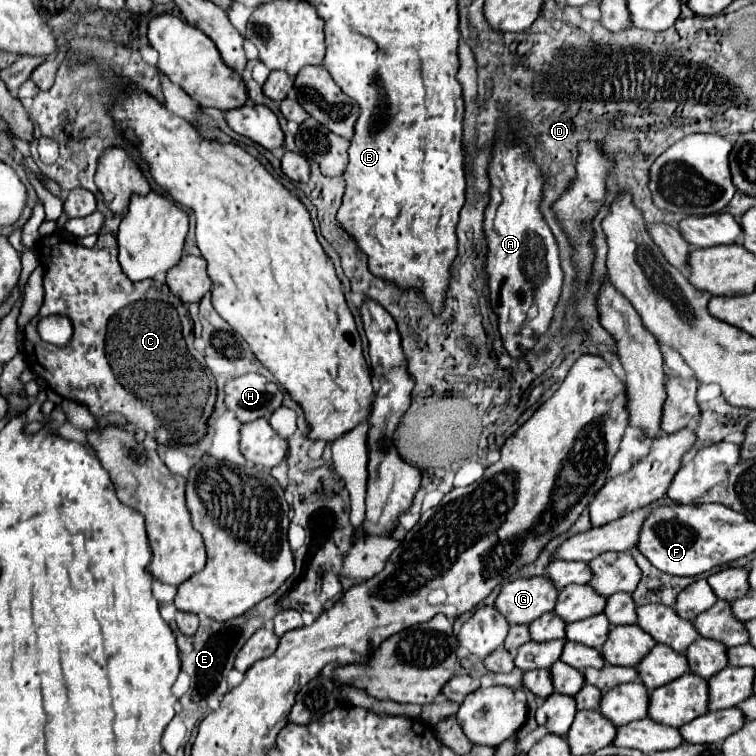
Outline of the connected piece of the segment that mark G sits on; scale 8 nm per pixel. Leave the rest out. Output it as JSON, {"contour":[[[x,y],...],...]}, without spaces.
{"contour":[[[547,576],[513,578],[501,586],[497,596],[497,610],[509,624],[531,624],[545,612],[553,610],[559,588]]]}

